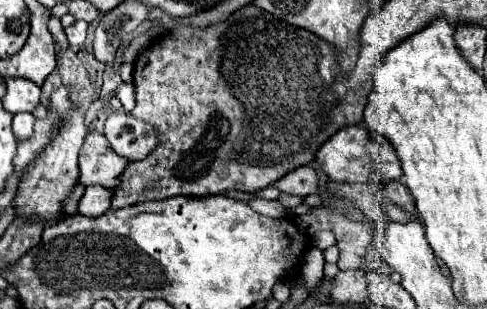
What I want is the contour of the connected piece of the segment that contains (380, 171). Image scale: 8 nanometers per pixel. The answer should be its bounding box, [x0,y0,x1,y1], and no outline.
[317,126,403,182]

